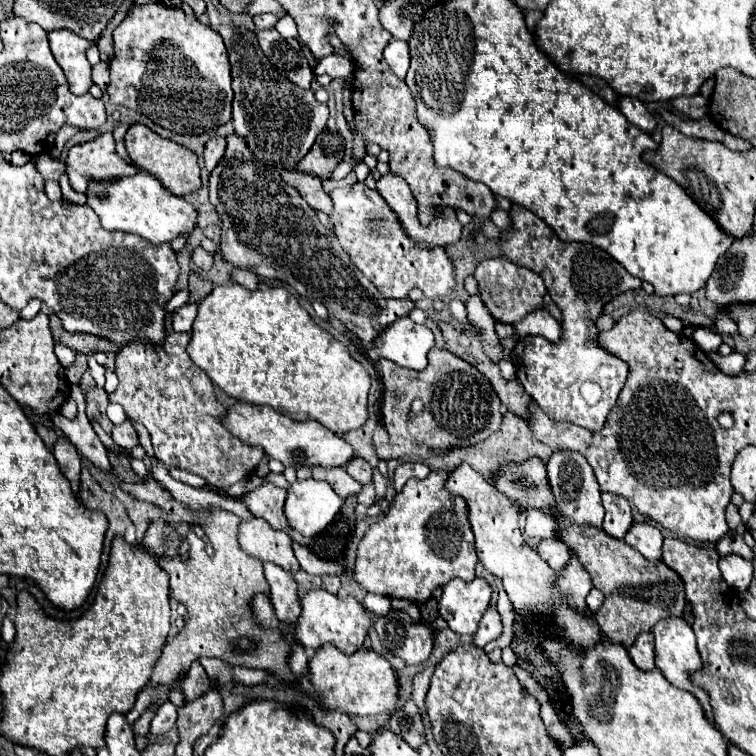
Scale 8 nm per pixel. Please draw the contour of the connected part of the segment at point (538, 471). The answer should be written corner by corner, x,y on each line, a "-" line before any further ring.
532,456
524,462
502,464
502,468
492,474
490,482
512,502
536,508
558,522
554,496
548,484
546,464
538,456

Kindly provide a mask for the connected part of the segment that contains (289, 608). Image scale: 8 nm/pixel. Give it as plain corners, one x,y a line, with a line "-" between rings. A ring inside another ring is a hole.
272,562
264,564
264,574
270,584
270,598
278,620
288,626
296,626
296,620
300,618
300,596
296,580
288,570
282,570

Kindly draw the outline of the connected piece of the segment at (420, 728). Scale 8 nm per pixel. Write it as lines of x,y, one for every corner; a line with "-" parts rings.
412,700
406,702
402,708
398,708
396,712
392,712
388,718
388,724
390,724
390,730
400,738
404,738
412,748
418,748
424,744
424,724

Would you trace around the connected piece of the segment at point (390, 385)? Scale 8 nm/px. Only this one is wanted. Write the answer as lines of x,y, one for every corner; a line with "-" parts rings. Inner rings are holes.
432,348
428,354
428,366
424,370
410,370
398,364
392,364
392,360
380,358
376,364
382,384
384,384
384,398
382,398
382,424
386,426
386,432
390,434
390,444
414,444
422,450
436,450
442,452
446,448
454,446
474,446
486,440
492,432
500,430
502,426
502,404
496,392
492,392
492,384
488,384
488,378
482,376
478,368
464,362
462,358
454,356
448,350
-
420,398
424,402
424,412
420,416
412,414
410,404
412,400

